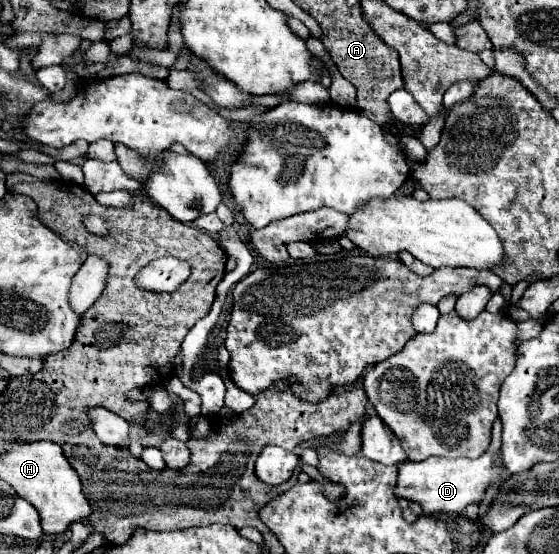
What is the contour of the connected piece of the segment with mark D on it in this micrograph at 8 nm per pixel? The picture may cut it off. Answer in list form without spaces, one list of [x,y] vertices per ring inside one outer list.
[[[494,421],[491,445],[479,459],[445,459],[445,457],[429,457],[419,463],[405,461],[399,465],[399,477],[395,495],[405,497],[409,501],[417,501],[425,513],[461,513],[469,505],[479,505],[485,491],[491,485],[503,485],[511,473],[505,471],[503,465],[497,463],[501,446],[502,423]]]

